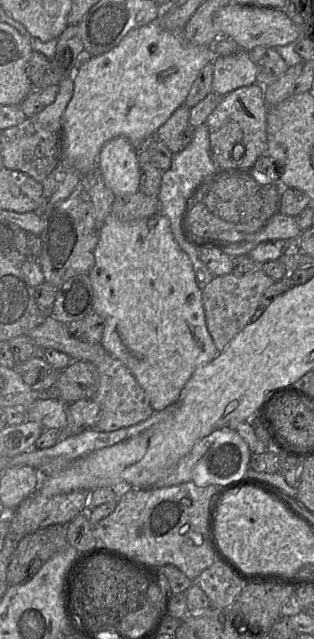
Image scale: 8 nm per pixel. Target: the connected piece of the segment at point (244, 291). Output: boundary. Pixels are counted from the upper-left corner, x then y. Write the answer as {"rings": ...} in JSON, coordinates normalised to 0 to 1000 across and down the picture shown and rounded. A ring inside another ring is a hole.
{"rings":[[[828,416],[799,427],[685,432],[643,454],[643,473],[662,520],[694,551],[707,551],[745,526],[790,505],[825,479],[844,454],[879,438],[850,432]]]}

